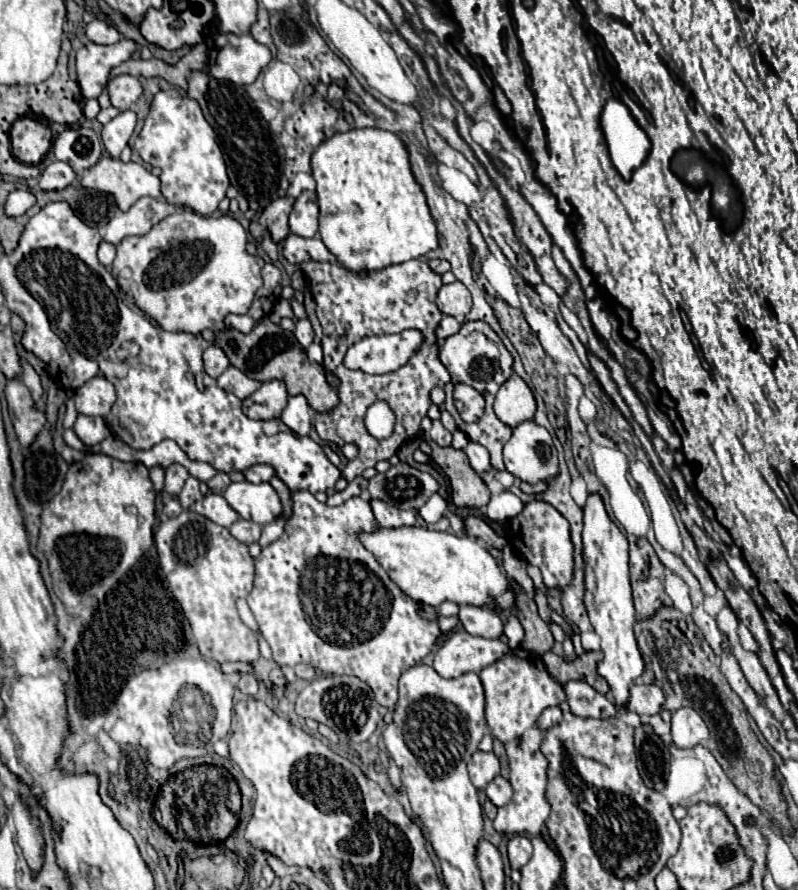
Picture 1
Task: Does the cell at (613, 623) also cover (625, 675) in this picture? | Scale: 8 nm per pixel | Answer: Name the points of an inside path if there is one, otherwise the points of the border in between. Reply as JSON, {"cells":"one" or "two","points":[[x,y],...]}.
{"cells":"one","points":[[622,645],[624,664]]}

